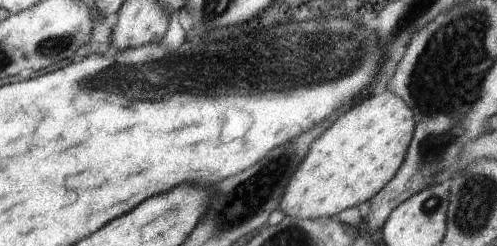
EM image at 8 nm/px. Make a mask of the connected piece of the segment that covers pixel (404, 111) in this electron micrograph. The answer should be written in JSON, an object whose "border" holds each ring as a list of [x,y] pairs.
{"border":[[[382,90],[348,109],[334,121],[315,141],[313,141],[287,182],[279,208],[285,215],[301,219],[336,217],[339,212],[350,207],[360,207],[378,194],[398,172],[405,159],[408,145],[413,137],[415,118],[412,109],[395,92]]]}

